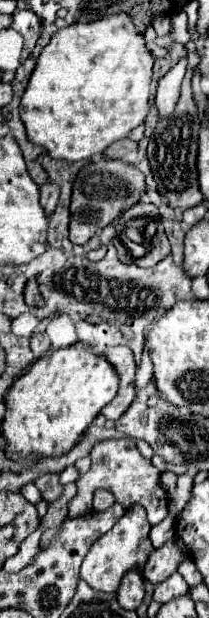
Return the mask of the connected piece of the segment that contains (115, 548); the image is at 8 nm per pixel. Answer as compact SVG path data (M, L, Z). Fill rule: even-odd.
M133 505L131 509L127 509L127 513L113 525L113 529L101 535L101 539L97 539L97 543L93 543L93 547L85 555L81 563L81 579L95 591L115 593L123 575L131 569L139 569L149 559L153 551L153 545L149 541L149 529L151 523L147 521L145 509L141 505Z

